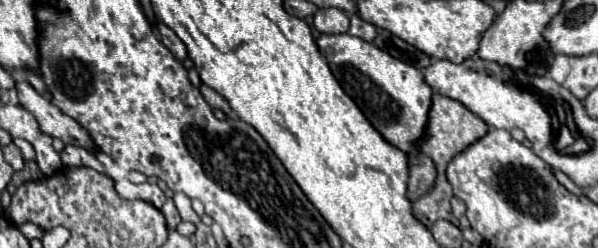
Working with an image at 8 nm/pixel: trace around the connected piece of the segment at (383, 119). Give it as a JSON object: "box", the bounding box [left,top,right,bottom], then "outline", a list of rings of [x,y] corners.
{"box":[318,34,436,202],"outline":[[[322,34],[318,38],[318,48],[326,58],[334,78],[344,84],[344,92],[358,104],[364,116],[372,126],[396,148],[410,154],[410,180],[408,180],[408,198],[414,202],[434,186],[436,168],[432,160],[416,152],[416,140],[424,132],[424,120],[428,120],[428,104],[432,90],[424,84],[424,76],[418,68],[392,58],[388,52],[382,52],[372,42],[350,34]]]}

